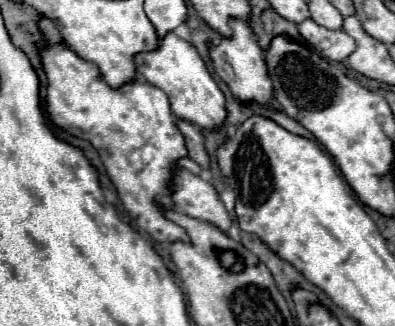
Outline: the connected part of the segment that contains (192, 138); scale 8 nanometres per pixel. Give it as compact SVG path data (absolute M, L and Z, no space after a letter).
M176 118L174 122L176 122L178 130L180 130L182 136L184 136L188 156L190 156L194 162L198 162L202 168L208 168L210 160L208 160L208 154L206 154L206 150L204 150L204 144L202 144L200 128L198 128L196 124L192 124L192 122L188 122L188 120L180 120L180 118Z

